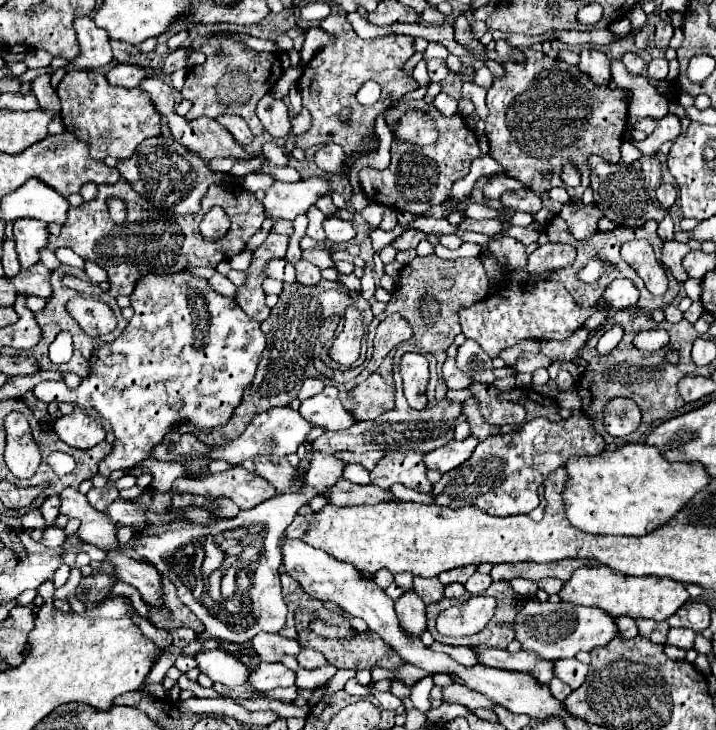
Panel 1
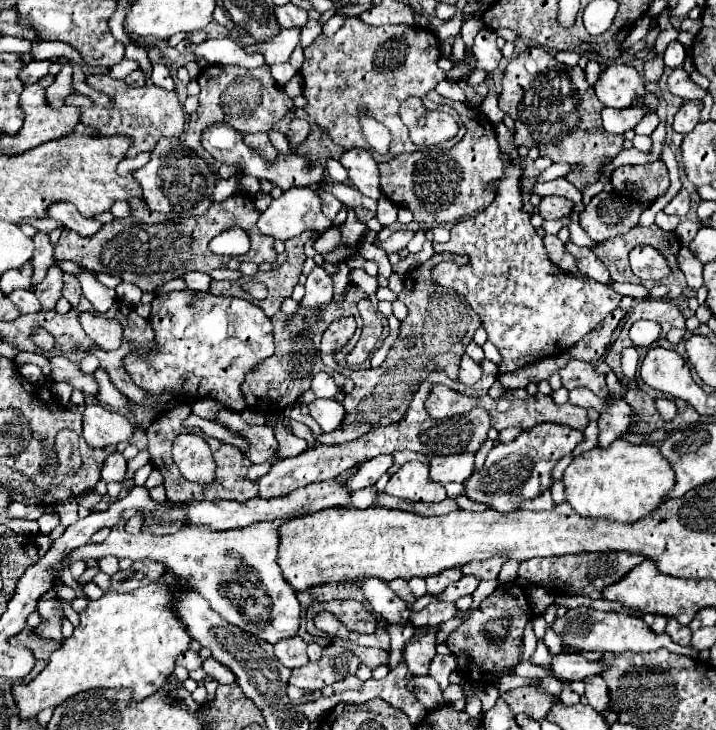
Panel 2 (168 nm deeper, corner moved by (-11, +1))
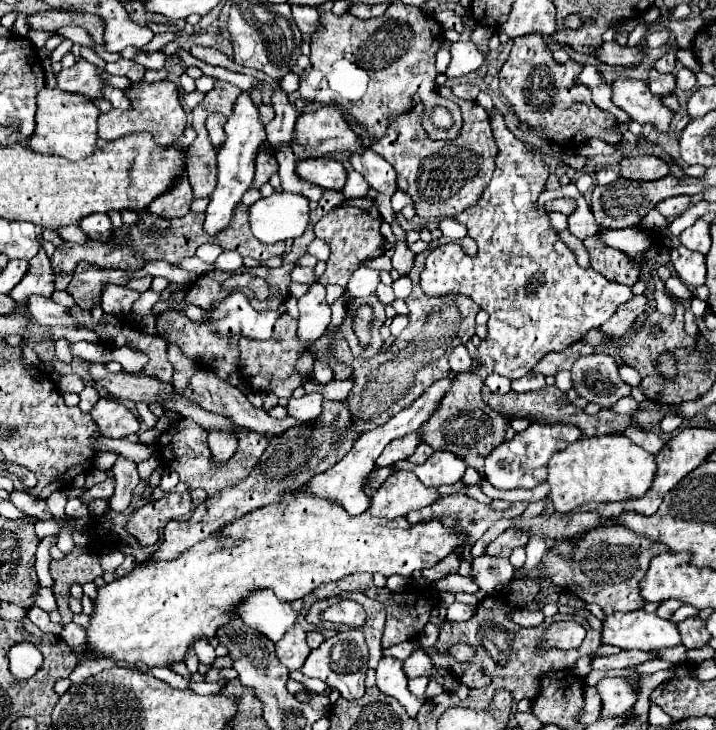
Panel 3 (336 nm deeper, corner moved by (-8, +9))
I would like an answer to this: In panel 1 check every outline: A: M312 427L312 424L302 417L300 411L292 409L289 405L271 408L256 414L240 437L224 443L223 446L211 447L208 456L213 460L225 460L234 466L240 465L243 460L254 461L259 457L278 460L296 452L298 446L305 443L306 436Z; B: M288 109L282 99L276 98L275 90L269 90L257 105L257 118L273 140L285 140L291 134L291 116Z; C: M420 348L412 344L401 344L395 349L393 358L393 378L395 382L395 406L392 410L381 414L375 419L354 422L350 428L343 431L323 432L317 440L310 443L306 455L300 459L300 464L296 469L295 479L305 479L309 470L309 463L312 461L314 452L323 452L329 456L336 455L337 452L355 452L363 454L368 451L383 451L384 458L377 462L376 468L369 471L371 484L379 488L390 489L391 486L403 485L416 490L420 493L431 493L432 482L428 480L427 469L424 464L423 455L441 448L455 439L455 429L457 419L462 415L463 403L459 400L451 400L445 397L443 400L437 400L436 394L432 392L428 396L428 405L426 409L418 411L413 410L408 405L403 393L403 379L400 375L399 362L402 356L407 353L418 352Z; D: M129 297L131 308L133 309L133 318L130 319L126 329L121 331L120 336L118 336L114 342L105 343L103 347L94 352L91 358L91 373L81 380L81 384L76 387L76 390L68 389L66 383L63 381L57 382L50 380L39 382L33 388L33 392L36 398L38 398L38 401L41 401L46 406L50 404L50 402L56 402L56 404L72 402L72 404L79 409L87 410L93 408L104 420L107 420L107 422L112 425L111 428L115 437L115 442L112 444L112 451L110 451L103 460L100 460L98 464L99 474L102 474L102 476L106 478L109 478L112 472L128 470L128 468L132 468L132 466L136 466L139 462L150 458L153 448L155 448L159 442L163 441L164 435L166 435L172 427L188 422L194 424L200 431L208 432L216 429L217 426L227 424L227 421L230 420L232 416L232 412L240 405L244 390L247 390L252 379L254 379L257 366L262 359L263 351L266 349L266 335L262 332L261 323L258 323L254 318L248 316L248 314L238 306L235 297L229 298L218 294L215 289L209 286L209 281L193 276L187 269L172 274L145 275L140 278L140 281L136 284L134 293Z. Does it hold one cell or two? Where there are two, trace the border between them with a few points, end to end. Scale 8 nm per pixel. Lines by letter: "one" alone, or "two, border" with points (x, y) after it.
A: one
B: one
C: two, border (385, 453), (388, 450), (415, 450), (422, 455)
D: one

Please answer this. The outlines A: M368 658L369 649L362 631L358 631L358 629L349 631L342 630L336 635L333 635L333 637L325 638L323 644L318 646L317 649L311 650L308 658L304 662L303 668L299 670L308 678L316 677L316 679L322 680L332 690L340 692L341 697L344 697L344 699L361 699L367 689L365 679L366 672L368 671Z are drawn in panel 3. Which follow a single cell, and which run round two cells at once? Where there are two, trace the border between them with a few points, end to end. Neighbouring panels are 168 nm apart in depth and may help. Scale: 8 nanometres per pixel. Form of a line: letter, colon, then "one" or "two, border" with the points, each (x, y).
A: one

